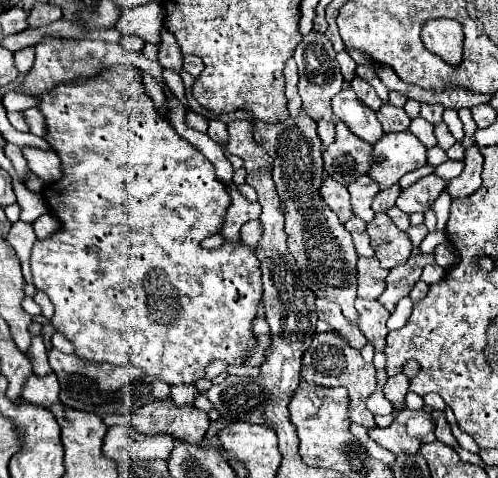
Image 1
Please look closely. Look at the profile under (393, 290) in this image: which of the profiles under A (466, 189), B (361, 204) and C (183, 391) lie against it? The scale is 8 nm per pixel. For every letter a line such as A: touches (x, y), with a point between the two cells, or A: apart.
A: apart
B: apart
C: apart

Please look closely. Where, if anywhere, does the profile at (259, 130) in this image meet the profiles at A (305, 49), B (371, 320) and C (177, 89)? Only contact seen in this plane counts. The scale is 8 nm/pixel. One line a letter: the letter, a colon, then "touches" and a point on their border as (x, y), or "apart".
A: touches (308, 115)
B: touches (355, 309)
C: apart

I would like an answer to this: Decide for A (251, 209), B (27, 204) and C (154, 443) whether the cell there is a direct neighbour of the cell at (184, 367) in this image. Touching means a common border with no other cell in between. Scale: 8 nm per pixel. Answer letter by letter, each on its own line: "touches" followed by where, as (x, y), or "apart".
A: touches (228, 208)
B: touches (46, 201)
C: apart

